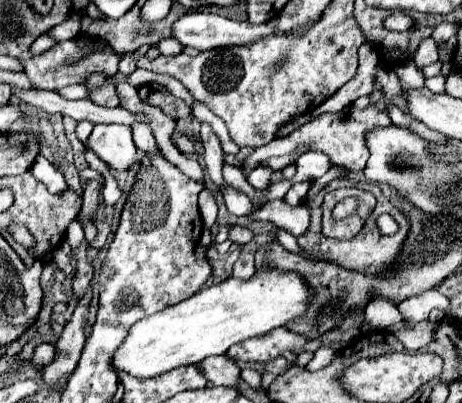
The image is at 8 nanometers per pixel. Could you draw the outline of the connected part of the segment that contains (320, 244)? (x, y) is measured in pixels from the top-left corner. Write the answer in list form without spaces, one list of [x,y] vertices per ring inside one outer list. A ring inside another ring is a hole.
[[[358,183],[355,184],[357,188],[363,188],[367,192],[375,194],[377,198],[377,206],[375,206],[375,212],[371,214],[371,218],[365,222],[363,230],[351,238],[351,240],[335,240],[335,238],[325,238],[323,232],[321,232],[321,220],[322,220],[322,203],[324,200],[324,194],[326,190],[321,190],[311,202],[309,202],[309,212],[311,212],[311,222],[309,222],[309,228],[305,234],[301,234],[297,238],[297,244],[301,248],[301,256],[307,258],[307,260],[315,260],[315,262],[331,262],[331,264],[337,264],[337,266],[343,266],[347,270],[355,270],[355,272],[363,272],[363,274],[379,274],[383,272],[387,266],[391,266],[395,262],[395,256],[397,256],[397,250],[399,246],[403,244],[403,240],[407,238],[407,230],[409,230],[409,222],[407,218],[401,214],[401,210],[391,204],[383,192],[377,188],[375,184]],[[379,214],[391,214],[395,218],[395,222],[399,224],[399,230],[393,234],[393,236],[385,236],[379,232],[379,228],[375,226],[375,220]]]

